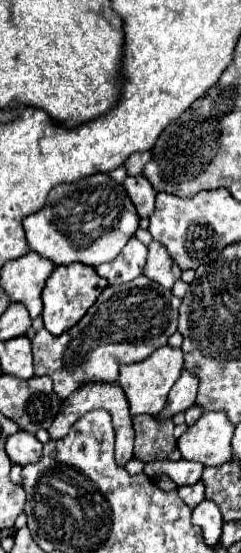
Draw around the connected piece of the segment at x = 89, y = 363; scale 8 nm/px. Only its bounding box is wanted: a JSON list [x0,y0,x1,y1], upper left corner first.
[32,275,180,399]

